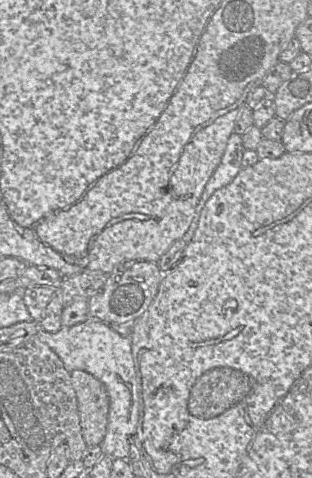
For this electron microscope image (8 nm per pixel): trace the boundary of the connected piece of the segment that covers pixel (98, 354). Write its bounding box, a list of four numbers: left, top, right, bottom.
[37,318,143,459]

